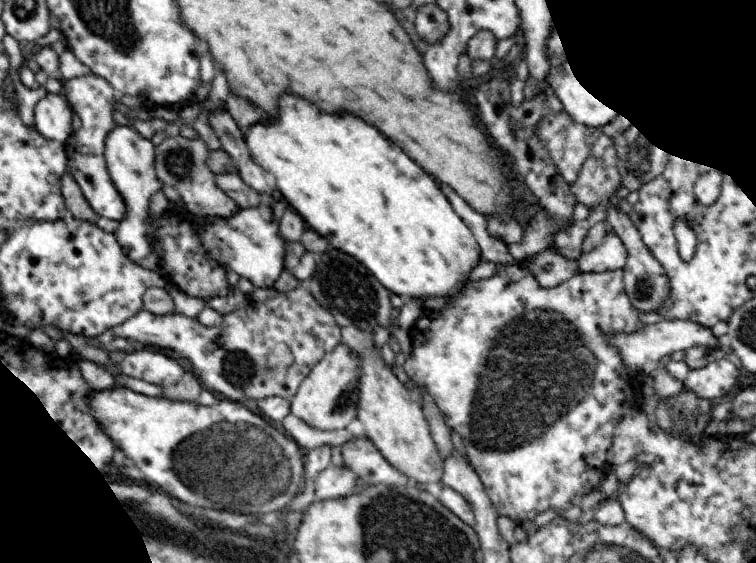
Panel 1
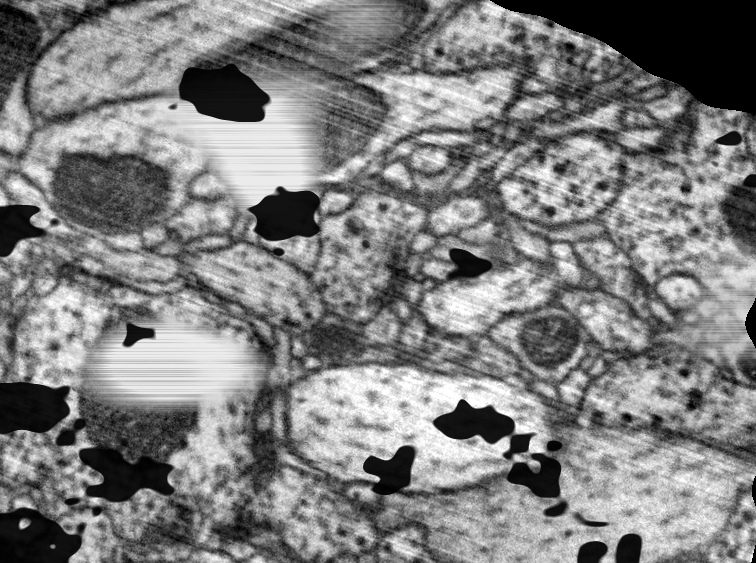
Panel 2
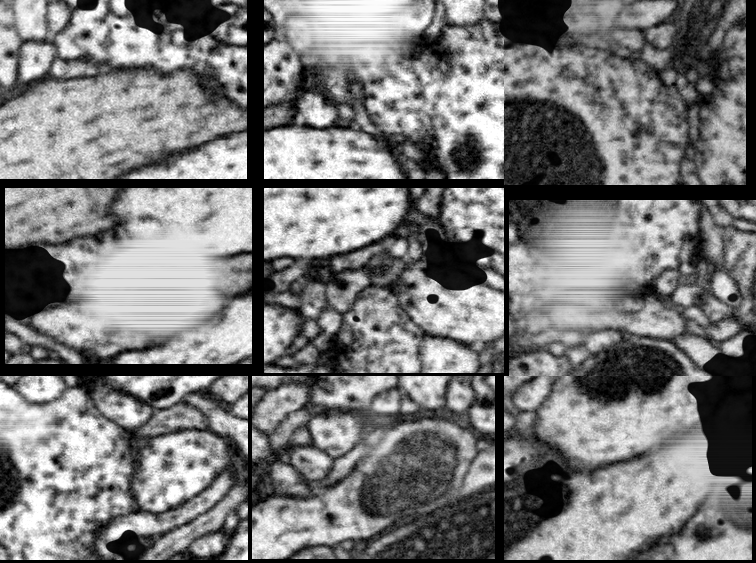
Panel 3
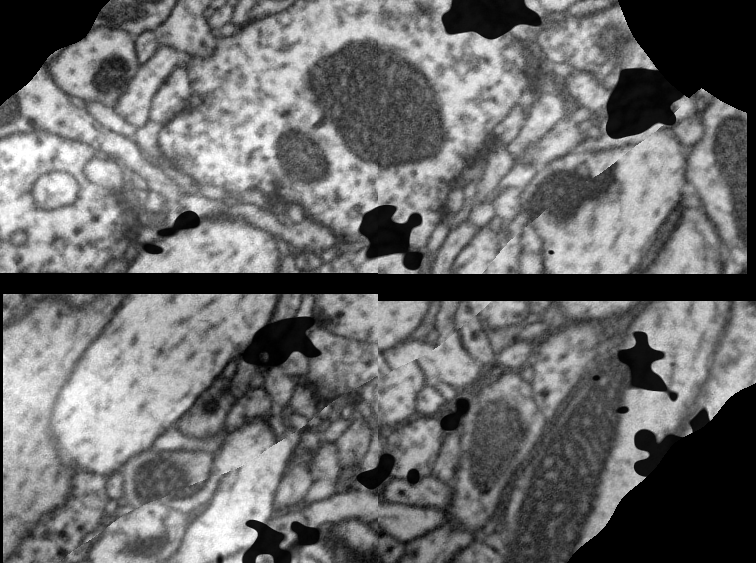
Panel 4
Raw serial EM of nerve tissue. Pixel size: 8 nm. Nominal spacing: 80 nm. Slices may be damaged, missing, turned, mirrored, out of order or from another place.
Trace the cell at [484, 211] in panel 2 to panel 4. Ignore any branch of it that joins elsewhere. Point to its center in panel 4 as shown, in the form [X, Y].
[354, 444]

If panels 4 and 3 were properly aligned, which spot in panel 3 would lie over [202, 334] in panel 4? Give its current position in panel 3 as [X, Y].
[289, 214]

